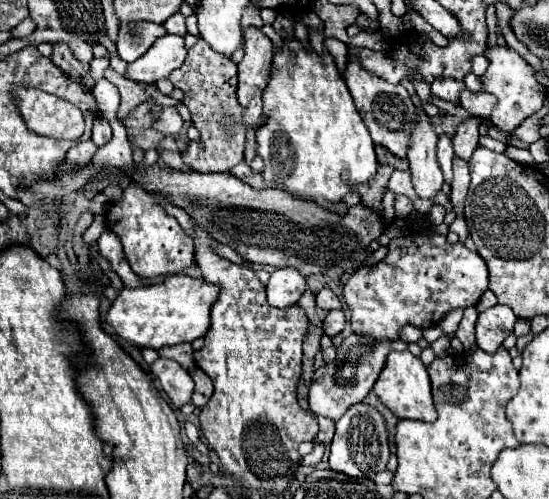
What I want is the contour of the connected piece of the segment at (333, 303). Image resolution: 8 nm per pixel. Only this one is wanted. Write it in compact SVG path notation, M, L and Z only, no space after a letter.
M323 287L323 289L317 293L317 307L325 309L325 311L341 309L341 301L339 301L339 297L337 297L329 287Z

